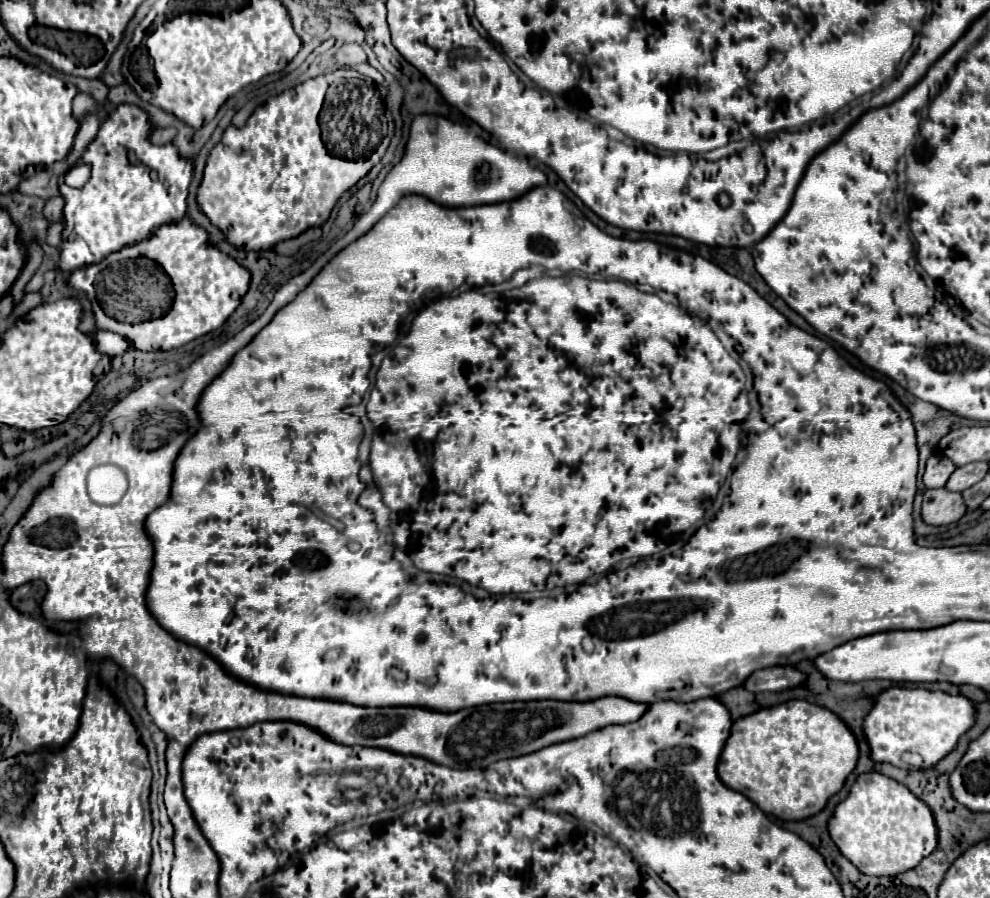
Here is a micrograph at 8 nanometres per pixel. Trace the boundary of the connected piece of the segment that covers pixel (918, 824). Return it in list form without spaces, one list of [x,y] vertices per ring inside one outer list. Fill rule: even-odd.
[[[866,772],[856,778],[846,800],[842,800],[828,822],[828,832],[838,850],[864,874],[896,876],[920,864],[938,844],[936,822],[924,800],[914,796],[904,784]]]

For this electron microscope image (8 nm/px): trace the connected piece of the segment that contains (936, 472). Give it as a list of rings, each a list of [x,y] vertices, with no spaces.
[[[932,454],[926,462],[926,472],[924,472],[924,484],[926,488],[942,488],[946,486],[948,478],[952,476],[952,472],[956,470],[956,466],[952,464],[950,458],[946,458],[944,454]]]

